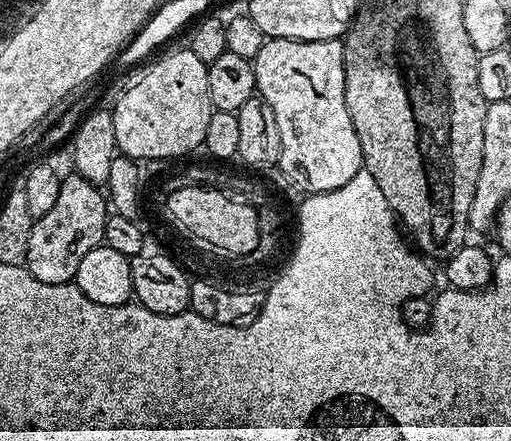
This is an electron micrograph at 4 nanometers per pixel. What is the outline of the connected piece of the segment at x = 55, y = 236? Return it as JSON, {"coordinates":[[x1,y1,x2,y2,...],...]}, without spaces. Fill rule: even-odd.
{"coordinates":[[69,173,68,176,65,174,61,178,54,206,33,222,23,266,35,279,46,285,73,282,82,257,86,257,90,249,103,244,109,214,110,204,105,192,97,184,75,173]]}

